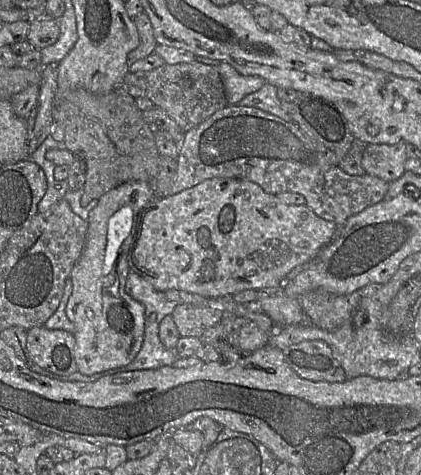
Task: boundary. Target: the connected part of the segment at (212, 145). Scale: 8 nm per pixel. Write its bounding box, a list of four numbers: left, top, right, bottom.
[167,104,389,226]

